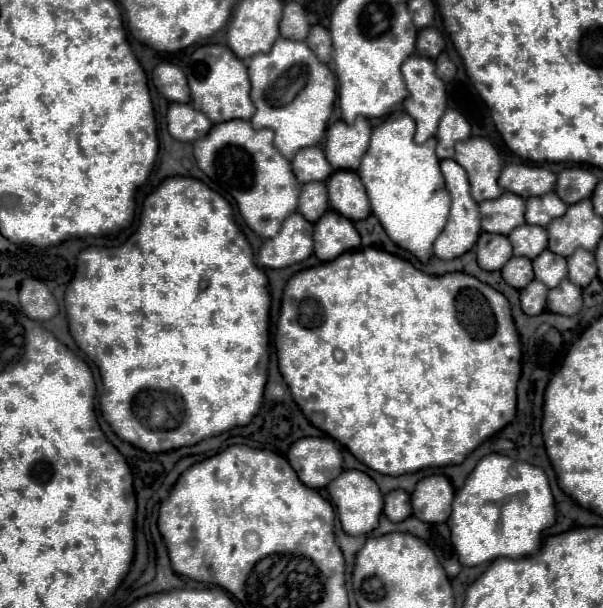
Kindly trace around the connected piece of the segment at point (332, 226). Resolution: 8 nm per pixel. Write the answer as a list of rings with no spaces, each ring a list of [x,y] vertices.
[[[330,209],[314,223],[314,253],[320,261],[332,261],[340,253],[358,247],[360,235],[348,217]]]

